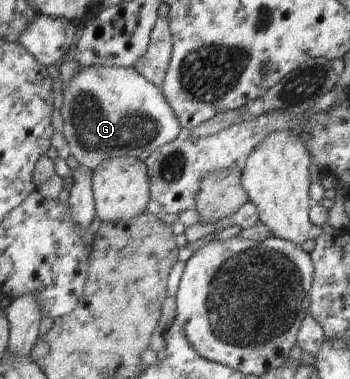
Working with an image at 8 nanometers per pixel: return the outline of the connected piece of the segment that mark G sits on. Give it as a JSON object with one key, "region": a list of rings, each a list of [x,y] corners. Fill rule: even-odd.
{"region":[[[133,67],[80,68],[62,90],[61,130],[70,147],[73,164],[94,170],[107,159],[138,158],[144,151],[152,153],[184,134],[163,90]]]}

